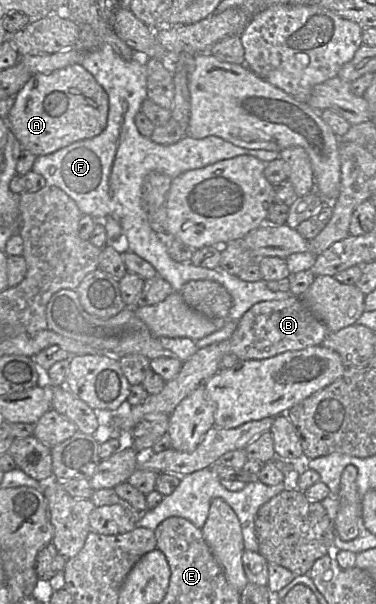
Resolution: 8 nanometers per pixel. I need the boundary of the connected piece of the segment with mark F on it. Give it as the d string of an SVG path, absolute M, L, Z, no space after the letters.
M79 25L80 43L70 49L85 51L80 65L94 76L108 95L107 125L103 132L94 138L75 142L52 154L37 156L32 171L43 176L47 185L62 189L76 202L83 215L89 215L97 221L107 217L114 218L123 230L125 247L149 262L158 274L170 283L174 291L180 292L184 284L192 280L211 280L224 286L233 299L228 316L233 322L238 322L257 303L291 297L289 291L270 290L264 280L247 282L220 268L208 269L195 266L191 261L173 260L168 254L167 238L151 227L142 208L142 185L145 177L151 172L158 172L174 179L184 172L242 155L250 155L268 163L278 159L279 152L241 148L217 136L194 139L185 135L171 145L160 145L151 138L142 136L136 127L135 116L148 98L145 59L122 59L87 25Z

